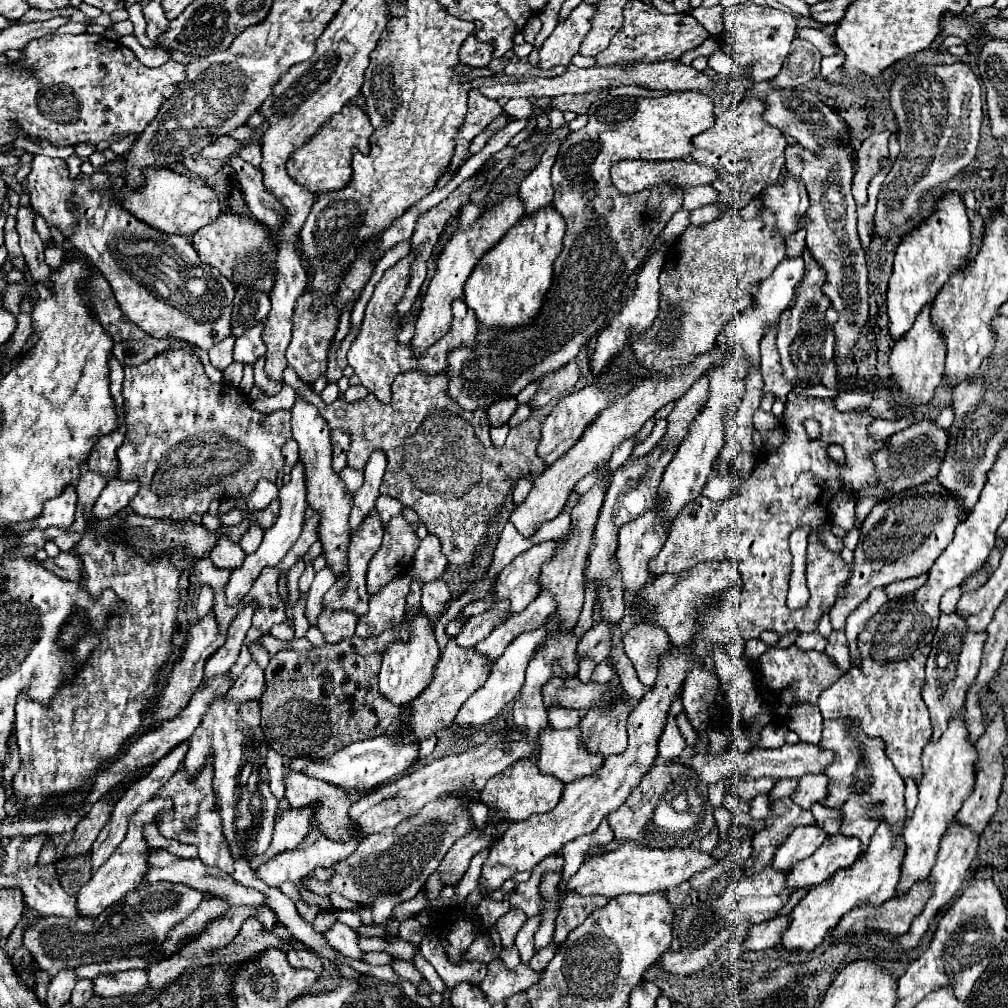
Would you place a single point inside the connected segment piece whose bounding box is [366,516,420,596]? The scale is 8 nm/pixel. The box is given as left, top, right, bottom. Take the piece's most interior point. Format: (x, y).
(394, 558)

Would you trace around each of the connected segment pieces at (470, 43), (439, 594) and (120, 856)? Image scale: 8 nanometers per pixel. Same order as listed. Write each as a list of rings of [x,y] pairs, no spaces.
[[[474,34],[466,38],[466,42],[460,48],[460,60],[468,66],[488,66],[492,60],[494,46],[488,42],[480,42]]]
[[[444,578],[426,582],[422,586],[422,612],[428,614],[430,620],[436,620],[436,616],[442,612],[444,604],[450,600],[450,596],[452,594],[450,594]]]
[[[158,798],[158,800],[150,800],[150,802],[142,804],[142,806],[136,810],[136,814],[130,816],[130,820],[128,820],[128,834],[126,834],[126,838],[122,840],[122,844],[114,850],[114,854],[112,854],[96,872],[92,872],[90,882],[84,884],[84,886],[80,888],[80,892],[76,894],[76,908],[78,908],[80,916],[92,918],[92,916],[102,914],[108,906],[112,906],[112,904],[116,904],[118,900],[122,900],[130,890],[134,890],[134,888],[142,882],[142,878],[146,876],[146,870],[148,870],[148,854],[150,854],[150,850],[152,850],[152,848],[146,844],[142,830],[144,830],[146,824],[156,822],[156,814],[158,814],[158,812],[168,810],[168,808],[172,808],[172,800],[162,800],[162,798]]]

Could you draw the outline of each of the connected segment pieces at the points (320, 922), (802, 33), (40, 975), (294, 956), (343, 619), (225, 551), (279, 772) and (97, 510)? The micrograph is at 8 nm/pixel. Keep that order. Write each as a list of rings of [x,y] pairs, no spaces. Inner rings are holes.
[[[324,898],[324,902],[322,902],[322,912],[316,916],[316,920],[314,920],[314,930],[316,932],[320,932],[320,934],[324,934],[326,932],[326,928],[332,928],[332,922],[336,922],[336,918],[332,916],[332,902],[328,900],[328,898]]]
[[[800,28],[800,30],[798,30],[798,38],[812,42],[812,44],[822,52],[822,56],[832,56],[832,54],[838,52],[836,42],[830,40],[830,38],[828,38],[824,32],[820,32],[820,30],[814,30],[814,28]]]
[[[36,968],[36,998],[40,1000],[42,1006],[44,1006],[44,998],[46,998],[46,988],[48,988],[48,984],[50,984],[50,974]]]
[[[290,948],[290,950],[286,952],[286,956],[288,956],[288,962],[290,962],[294,968],[306,968],[306,970],[316,972],[318,978],[324,978],[324,964],[322,964],[322,958],[320,958],[316,952]]]
[[[324,608],[318,616],[318,630],[322,632],[328,644],[338,644],[354,634],[358,618],[352,612],[332,612],[332,608]]]
[[[222,534],[220,540],[216,542],[216,546],[212,548],[212,552],[208,554],[208,558],[212,560],[212,564],[216,568],[228,568],[230,570],[230,568],[240,566],[244,562],[246,554],[238,542],[234,542],[226,534]]]
[[[272,748],[268,750],[268,772],[270,772],[270,788],[272,788],[272,794],[278,800],[282,800],[284,794],[286,794],[286,786],[284,786],[286,768],[284,768],[282,756],[278,756]]]
[[[120,478],[110,480],[94,504],[92,514],[96,516],[96,522],[106,520],[114,512],[126,508],[130,500],[138,494],[138,488],[140,488],[138,480],[120,480]]]

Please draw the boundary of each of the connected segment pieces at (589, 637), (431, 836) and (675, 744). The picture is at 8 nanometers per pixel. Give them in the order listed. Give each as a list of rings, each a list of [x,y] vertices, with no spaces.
[[[600,622],[592,630],[588,630],[576,648],[578,660],[582,660],[584,656],[592,656],[596,660],[596,664],[600,664],[610,652],[610,634],[608,632],[610,632],[610,628],[604,622]]]
[[[464,788],[460,792],[452,792],[428,802],[416,816],[402,820],[402,824],[398,824],[394,830],[364,838],[348,858],[332,866],[334,876],[328,882],[306,876],[300,880],[300,888],[320,896],[338,892],[358,906],[372,908],[374,922],[382,924],[392,914],[392,908],[396,904],[412,900],[420,892],[420,888],[424,888],[428,876],[440,866],[440,860],[446,856],[452,844],[476,828],[466,802],[470,804],[478,798],[478,788]]]
[[[678,698],[676,702],[672,702],[672,708],[670,708],[670,714],[668,714],[668,724],[660,736],[660,742],[658,742],[658,758],[656,762],[672,762],[676,760],[676,756],[682,754],[682,750],[686,748],[684,744],[684,738],[676,726],[676,716],[682,712],[682,700]]]

